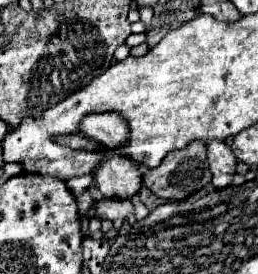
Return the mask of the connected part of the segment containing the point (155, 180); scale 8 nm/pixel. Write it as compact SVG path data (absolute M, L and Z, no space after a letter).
M193 141L185 149L169 153L157 169L149 169L143 175L143 185L157 197L163 197L169 201L183 201L189 195L197 193L199 189L207 187L209 183L211 183L211 171L207 163L207 147L203 141Z

